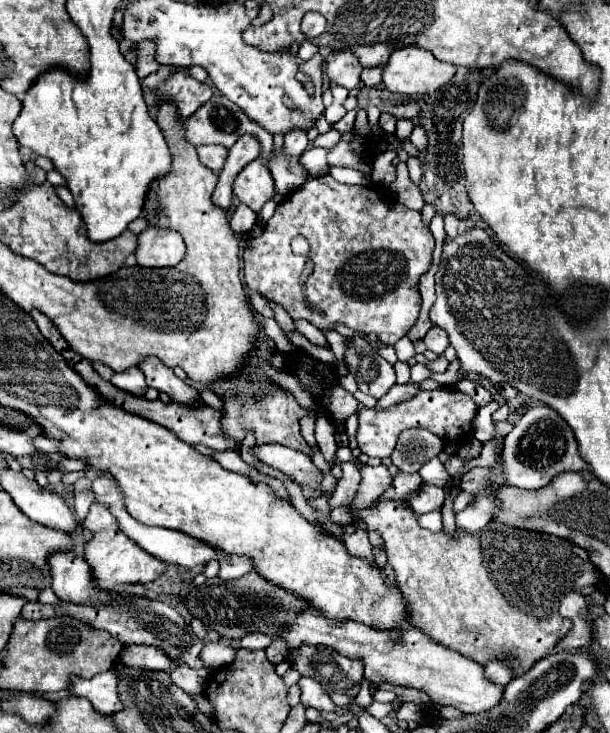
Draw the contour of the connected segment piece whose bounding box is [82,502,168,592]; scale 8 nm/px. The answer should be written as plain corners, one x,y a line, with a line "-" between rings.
92,502
90,514
82,522
82,526
92,530
92,534
94,534
94,540
86,544
86,556
88,556
88,564
94,572
94,578
98,580
98,584
102,588
116,592
122,584
132,584
132,582
146,584
166,572
168,564
154,558
152,554
146,554
142,548
138,548
136,542
130,542
130,538
126,538
118,530
118,522
114,522
114,516
110,514
110,510
106,510
104,506
98,506
98,502

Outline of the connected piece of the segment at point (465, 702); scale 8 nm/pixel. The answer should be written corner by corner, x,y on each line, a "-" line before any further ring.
304,612
296,618
296,622
292,626
286,626
282,636
288,640
290,648
296,648
300,646
302,642
306,644
322,644
322,646
330,646
334,650
338,650
342,656
348,656
348,658
360,658
364,662
364,676
370,680
370,682
388,682
388,684
394,684
394,686
410,686
410,688
416,688
416,690
422,690
426,692
434,704
440,704
440,706
454,706
462,712
468,712
468,714
478,714
478,712
486,712
486,710
492,710
494,706
498,706
498,702
502,700
502,694
504,694
504,686
488,680
484,676
484,668
480,664
476,664
474,660
468,660
466,656
454,652
454,650
448,650
440,644
436,644
432,638
428,638
426,634
422,634
420,630
416,628
406,628
404,630
404,636
400,638
392,638
392,632
388,630
374,630
362,622
330,622
326,620
324,616
318,616
318,614
310,614
310,612

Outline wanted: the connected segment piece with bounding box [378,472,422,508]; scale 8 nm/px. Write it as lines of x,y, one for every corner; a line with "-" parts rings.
396,474
394,476
394,482
392,486
382,494
382,498
378,502
386,502
386,500
394,500
394,502
402,502
404,506
410,508
410,502
408,502
408,496
412,492
416,492
418,488
422,486
422,478
420,474

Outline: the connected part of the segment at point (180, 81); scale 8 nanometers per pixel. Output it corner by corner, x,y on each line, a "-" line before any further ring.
184,68
176,70
178,74
174,74
170,80
162,82
156,90
158,98
174,98
176,106
178,106
178,114
182,114
182,118
192,116
204,102
208,102
212,98
212,88
204,82
198,82
194,78
190,78
188,74
184,74

